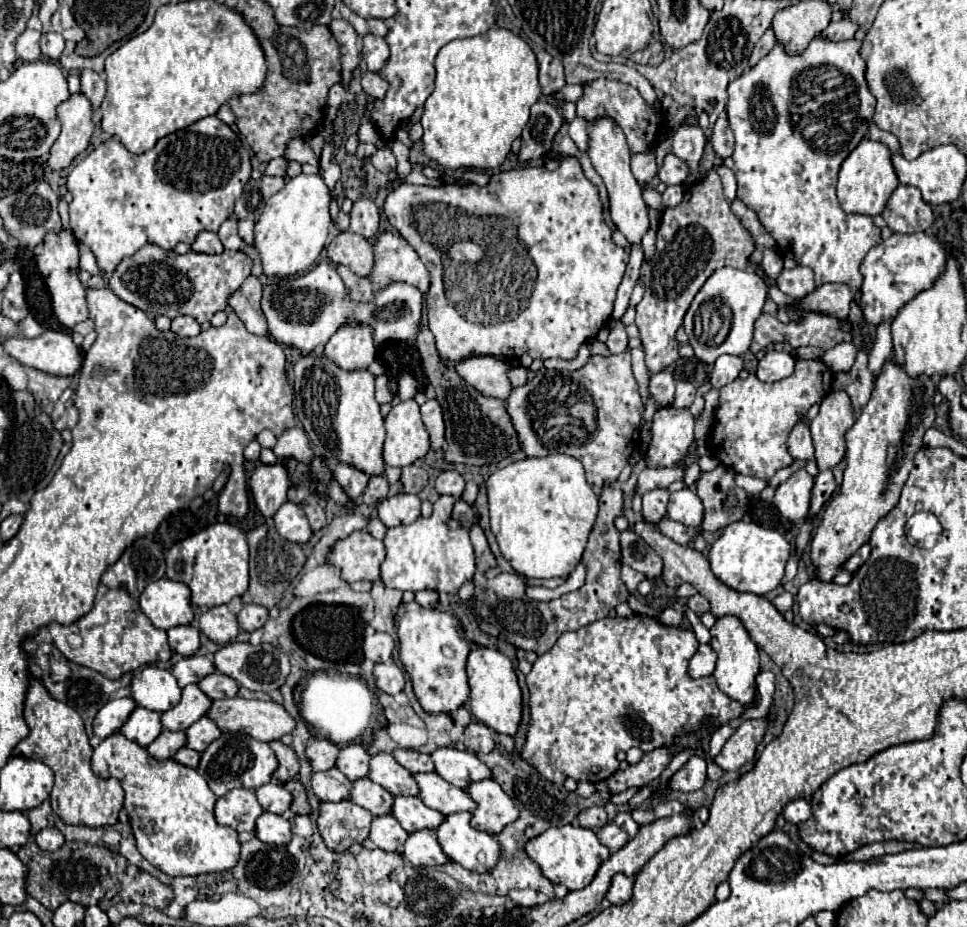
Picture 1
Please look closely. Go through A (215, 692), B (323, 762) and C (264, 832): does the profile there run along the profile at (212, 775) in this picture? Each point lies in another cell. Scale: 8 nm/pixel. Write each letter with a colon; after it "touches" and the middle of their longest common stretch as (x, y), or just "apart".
A: apart
B: apart
C: apart

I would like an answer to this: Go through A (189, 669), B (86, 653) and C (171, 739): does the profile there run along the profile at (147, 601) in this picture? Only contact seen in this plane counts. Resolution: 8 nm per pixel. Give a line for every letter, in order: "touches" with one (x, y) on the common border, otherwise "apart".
A: apart
B: touches (148, 618)
C: apart

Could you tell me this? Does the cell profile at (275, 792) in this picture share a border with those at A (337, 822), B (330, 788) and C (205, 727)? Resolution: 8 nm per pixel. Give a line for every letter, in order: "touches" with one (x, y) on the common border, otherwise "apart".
A: apart
B: apart
C: apart

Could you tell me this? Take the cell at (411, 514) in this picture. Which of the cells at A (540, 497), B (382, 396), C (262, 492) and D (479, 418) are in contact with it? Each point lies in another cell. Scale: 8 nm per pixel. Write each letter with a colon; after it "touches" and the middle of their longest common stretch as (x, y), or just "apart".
A: apart
B: apart
C: apart
D: apart

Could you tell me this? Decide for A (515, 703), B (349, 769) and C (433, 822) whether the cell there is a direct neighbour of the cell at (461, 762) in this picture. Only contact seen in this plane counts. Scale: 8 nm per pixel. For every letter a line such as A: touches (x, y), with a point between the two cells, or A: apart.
A: apart
B: apart
C: apart

